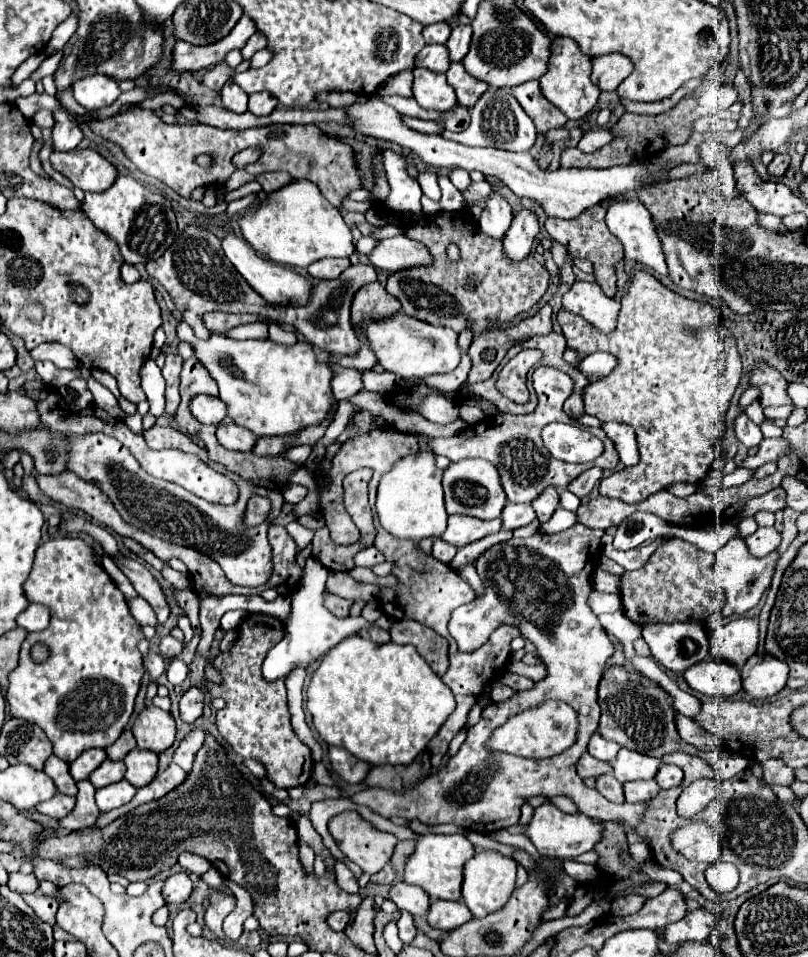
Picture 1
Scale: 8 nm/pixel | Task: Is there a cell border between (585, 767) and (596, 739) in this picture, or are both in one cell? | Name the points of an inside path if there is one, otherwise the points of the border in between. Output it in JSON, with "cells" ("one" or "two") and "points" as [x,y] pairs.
{"cells":"two","points":[[587,752],[597,760],[602,760],[610,763]]}

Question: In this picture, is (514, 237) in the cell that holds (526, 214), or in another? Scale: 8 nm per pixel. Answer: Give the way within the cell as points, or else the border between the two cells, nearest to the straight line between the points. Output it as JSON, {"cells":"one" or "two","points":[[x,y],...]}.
{"cells":"one","points":[[517,224]]}

